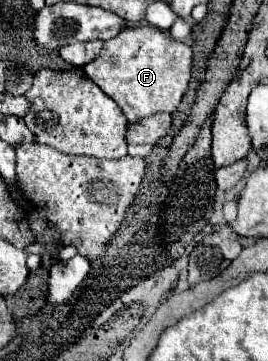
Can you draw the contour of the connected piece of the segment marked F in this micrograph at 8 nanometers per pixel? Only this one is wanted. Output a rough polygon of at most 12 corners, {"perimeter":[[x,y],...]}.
{"perimeter":[[127,26],[83,70],[131,124],[175,112],[191,46]]}

